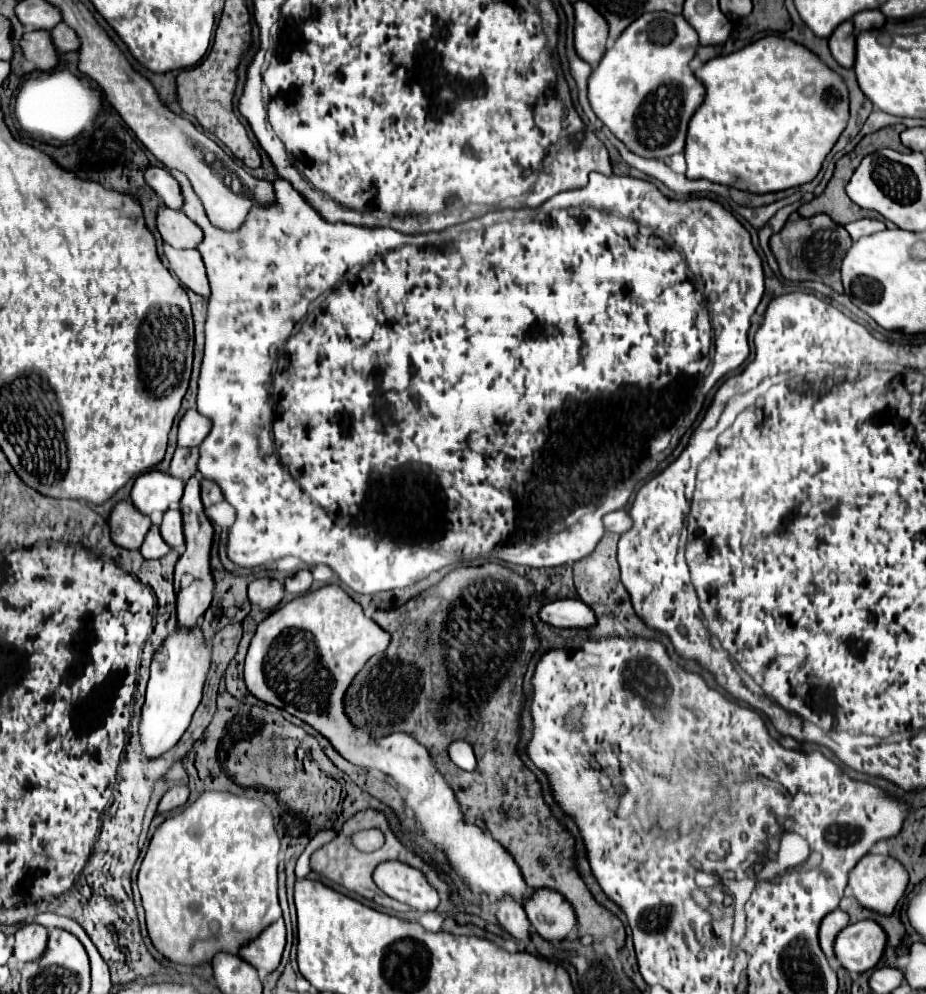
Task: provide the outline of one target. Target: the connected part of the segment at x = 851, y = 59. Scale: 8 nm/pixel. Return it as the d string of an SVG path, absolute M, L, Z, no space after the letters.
M845 21L829 37L829 51L833 59L845 69L853 67L855 63L855 33L853 31L855 31L853 23Z

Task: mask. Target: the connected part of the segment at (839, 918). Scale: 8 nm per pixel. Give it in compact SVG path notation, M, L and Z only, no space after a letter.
M835 909L833 913L827 913L821 921L821 927L819 927L819 945L829 961L829 965L833 969L839 969L839 963L833 955L833 941L835 941L835 935L849 923L849 915L841 909Z

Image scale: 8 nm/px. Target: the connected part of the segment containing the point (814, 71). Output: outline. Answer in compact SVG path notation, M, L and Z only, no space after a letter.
M767 35L735 53L709 59L695 77L705 85L705 101L687 129L687 179L707 179L747 193L771 193L809 183L847 125L849 99L843 79L791 39Z

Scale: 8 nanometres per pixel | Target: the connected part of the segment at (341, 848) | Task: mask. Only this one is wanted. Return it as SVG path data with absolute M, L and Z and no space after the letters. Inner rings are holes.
M367 809L367 811L359 811L359 813L353 815L349 821L345 821L345 825L343 825L343 829L339 831L339 835L337 835L331 843L323 845L321 849L317 849L317 851L311 855L311 871L317 873L317 875L323 875L323 877L327 877L327 879L331 879L331 881L337 883L337 885L343 885L345 889L349 889L349 891L353 891L353 893L357 893L357 895L361 895L361 897L365 897L365 899L371 899L371 901L375 901L375 903L379 903L379 905L383 905L383 907L389 907L389 909L393 909L393 911L407 911L409 907L405 907L403 903L399 903L399 901L395 901L395 899L389 899L389 897L387 897L385 893L381 893L381 889L371 881L373 869L375 869L379 863L391 861L391 859L397 859L397 861L401 861L401 863L407 863L407 865L419 867L419 869L421 869L421 867L427 867L427 863L423 863L423 859L419 859L417 855L409 853L409 851L399 843L399 839L397 839L397 837L393 835L393 831L389 829L389 823L387 823L387 819L385 819L383 813L373 811L373 809ZM363 829L381 829L383 835L385 835L385 845L383 845L381 849L373 851L373 853L363 853L363 851L359 851L359 849L351 843L351 837L353 837L353 833L363 831Z

